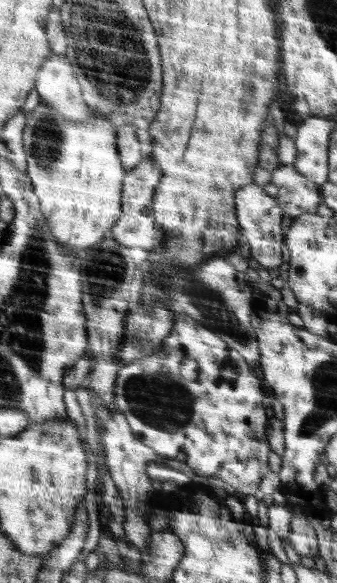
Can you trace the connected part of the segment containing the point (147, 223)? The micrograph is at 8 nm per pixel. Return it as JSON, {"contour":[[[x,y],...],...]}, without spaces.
{"contour":[[[125,212],[121,213],[120,218],[122,222],[118,222],[118,226],[114,230],[110,229],[112,238],[116,236],[118,242],[126,248],[132,248],[138,246],[138,248],[144,248],[147,251],[155,251],[163,242],[163,230],[159,227],[159,224],[155,224],[153,218],[149,214],[148,216],[142,216],[142,222],[138,226],[138,230],[134,232],[128,232],[128,224],[132,222],[133,218],[130,218]]]}

